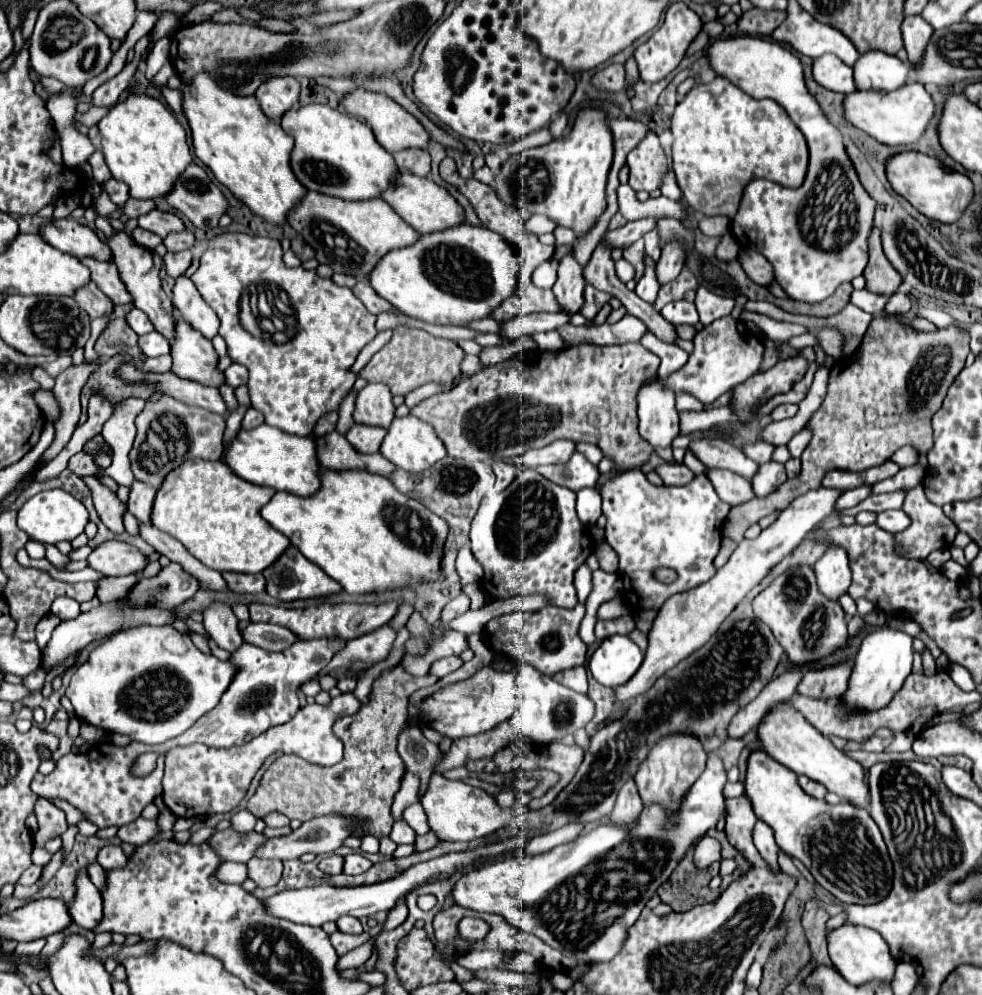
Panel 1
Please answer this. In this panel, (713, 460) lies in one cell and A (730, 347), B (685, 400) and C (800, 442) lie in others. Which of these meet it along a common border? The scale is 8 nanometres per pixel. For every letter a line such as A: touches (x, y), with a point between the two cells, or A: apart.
A: apart
B: apart
C: apart

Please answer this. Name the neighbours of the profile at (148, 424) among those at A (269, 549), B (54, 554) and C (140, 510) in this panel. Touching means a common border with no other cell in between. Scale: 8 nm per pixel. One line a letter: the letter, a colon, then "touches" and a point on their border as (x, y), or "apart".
A: touches (183, 463)
B: apart
C: touches (146, 483)

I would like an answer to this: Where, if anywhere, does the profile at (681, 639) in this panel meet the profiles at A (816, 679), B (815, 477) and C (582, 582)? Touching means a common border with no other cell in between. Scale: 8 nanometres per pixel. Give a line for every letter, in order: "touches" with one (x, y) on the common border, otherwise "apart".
A: apart
B: touches (799, 496)
C: apart

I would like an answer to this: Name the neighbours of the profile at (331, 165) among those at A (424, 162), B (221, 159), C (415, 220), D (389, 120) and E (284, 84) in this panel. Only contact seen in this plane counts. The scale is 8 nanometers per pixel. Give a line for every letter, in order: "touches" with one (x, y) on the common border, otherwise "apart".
A: touches (395, 162)
B: touches (289, 156)
C: touches (391, 184)
D: touches (370, 130)
E: touches (287, 111)

